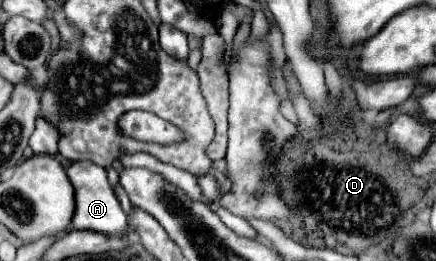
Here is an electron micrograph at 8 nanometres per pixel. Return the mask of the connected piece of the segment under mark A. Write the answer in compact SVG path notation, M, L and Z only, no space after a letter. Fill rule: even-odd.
M78 160L78 162L72 162L72 166L66 172L76 190L76 212L72 218L72 228L74 230L92 230L92 232L100 232L104 236L126 236L128 228L130 228L128 218L106 178L106 170L94 162Z

